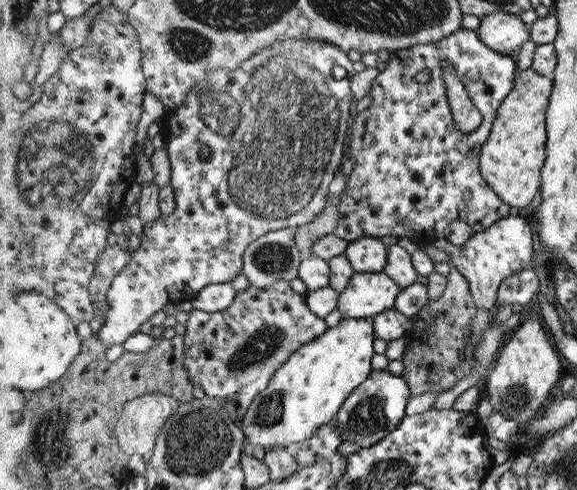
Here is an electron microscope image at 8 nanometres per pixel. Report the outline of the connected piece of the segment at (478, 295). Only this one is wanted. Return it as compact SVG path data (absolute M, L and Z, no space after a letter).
M509 215L493 223L485 231L475 232L463 245L456 246L443 239L436 244L448 253L451 267L468 279L470 291L477 305L491 310L496 309L498 304L500 283L531 263L533 233L525 218Z

